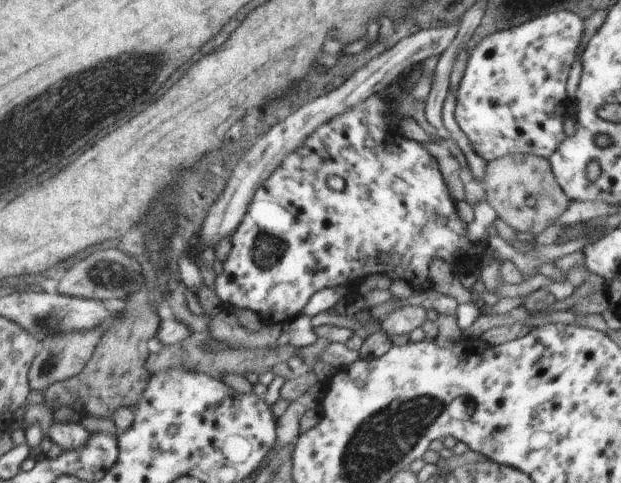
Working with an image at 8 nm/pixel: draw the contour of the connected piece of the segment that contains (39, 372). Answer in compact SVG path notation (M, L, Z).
M99 327L94 331L47 337L47 340L43 340L42 350L35 359L30 372L32 388L46 392L57 383L70 381L79 376L95 356L95 351L104 338L105 327Z

